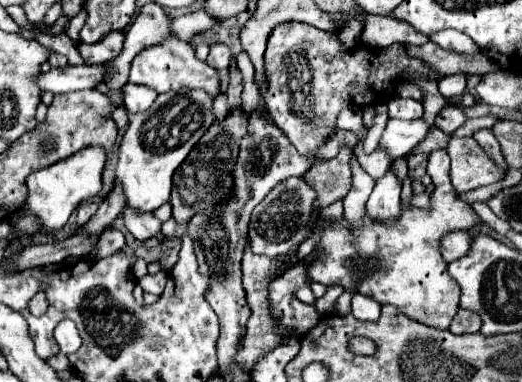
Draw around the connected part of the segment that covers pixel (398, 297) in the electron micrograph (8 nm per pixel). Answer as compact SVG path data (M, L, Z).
M445 149L429 153L427 169L433 171L435 191L429 209L403 209L397 227L383 227L365 217L365 225L349 229L345 219L339 223L323 223L323 237L317 245L319 257L309 265L311 281L323 285L341 283L347 291L363 293L399 307L409 319L447 329L459 311L459 285L447 275L447 263L439 253L439 239L453 229L469 229L479 223L471 205L463 203L449 181L449 157Z

